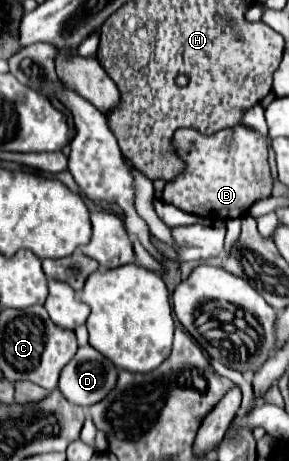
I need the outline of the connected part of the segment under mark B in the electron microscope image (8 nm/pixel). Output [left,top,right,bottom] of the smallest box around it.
[161,126,273,222]

